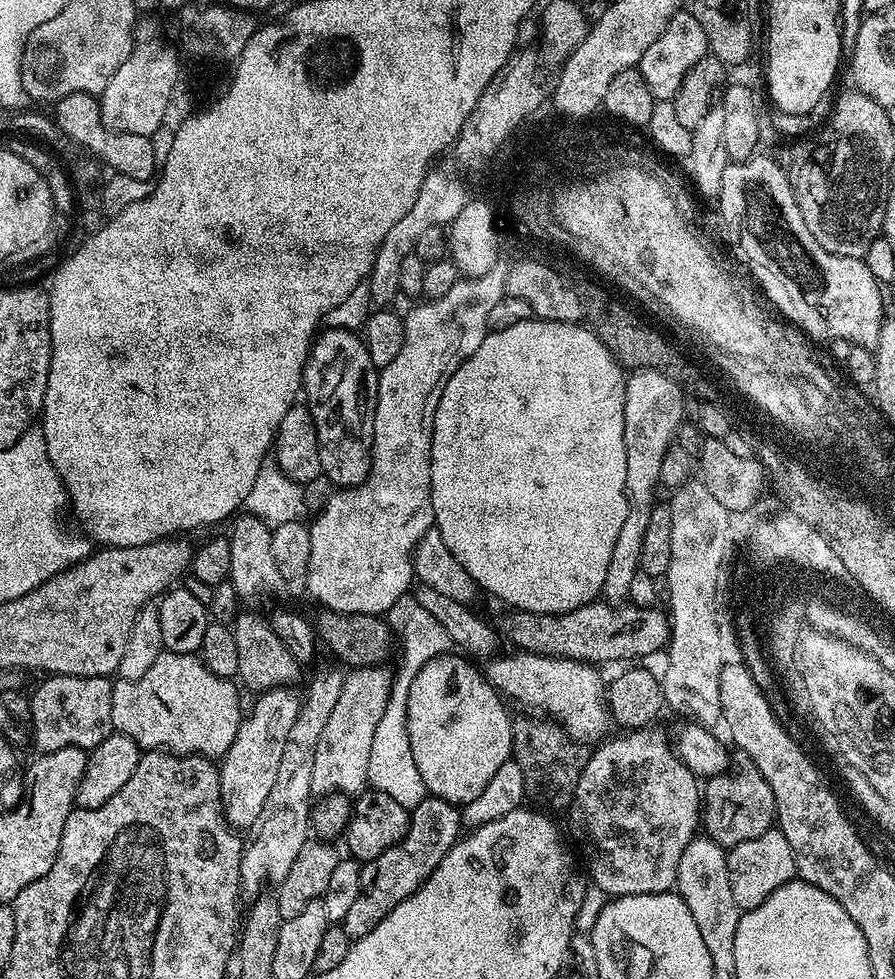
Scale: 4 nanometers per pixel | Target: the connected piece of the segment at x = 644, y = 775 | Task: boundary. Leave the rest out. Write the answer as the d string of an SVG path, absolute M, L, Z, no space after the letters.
M636 730L631 734L620 734L624 736L617 740L601 743L596 749L601 748L585 759L576 794L572 797L572 836L588 859L591 883L601 888L608 898L638 894L654 896L669 891L676 882L678 862L702 820L701 781L683 764L670 744L668 746L662 737L650 733Z

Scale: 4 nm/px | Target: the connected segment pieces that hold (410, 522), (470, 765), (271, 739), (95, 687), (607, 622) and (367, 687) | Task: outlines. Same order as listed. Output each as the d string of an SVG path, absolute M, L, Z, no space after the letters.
M497 262L484 276L475 278L461 278L447 294L442 294L436 299L425 299L417 303L410 315L404 318L404 341L402 351L398 353L398 358L390 362L390 366L379 369L378 390L376 391L376 413L374 414L374 438L372 439L372 469L366 479L354 488L342 488L333 491L333 496L329 498L328 505L320 512L320 517L316 521L311 521L308 533L310 534L310 566L308 567L308 582L306 592L309 592L321 605L321 609L344 613L346 615L364 614L380 616L385 614L394 606L398 598L409 591L414 584L414 573L412 571L412 552L418 546L418 542L426 534L426 530L433 527L434 517L432 514L432 479L430 478L430 466L432 465L432 431L434 430L434 414L438 410L438 402L442 398L442 390L446 390L446 382L482 346L485 336L490 329L486 322L486 314L505 296L504 283L508 277L508 268L503 263Z
M455 655L435 657L415 669L412 685L408 688L408 737L425 789L433 796L463 806L482 794L498 768L510 760L513 717L508 716L504 709L505 701L485 673L480 668L476 669L471 659Z
M292 686L269 688L257 695L256 705L252 708L252 717L241 723L238 734L230 750L219 765L221 780L221 806L224 816L232 828L251 829L255 825L281 765L282 750L286 745L294 720L298 718L301 693Z
M52 674L43 680L29 697L30 730L37 753L44 755L69 747L89 752L112 736L113 681L109 677Z
M593 602L590 604L583 604L582 606L578 606L574 610L570 610L569 612L521 612L519 610L509 611L509 616L505 618L501 624L498 624L498 631L503 637L505 641L508 640L513 644L511 646L513 649L519 650L521 653L533 652L538 655L546 655L546 656L565 656L570 659L587 661L589 664L593 666L601 666L600 664L608 664L611 660L628 660L624 662L636 662L639 656L652 656L656 651L663 649L665 645L667 645L669 641L669 613L667 611L662 610L659 612L656 606L651 607L640 607L631 602L625 602L619 606L615 604L610 604L607 602Z
M384 666L378 672L364 672L361 667L357 667L345 675L338 702L331 711L330 718L323 727L322 736L318 739L317 749L314 750L313 777L310 786L317 797L323 798L333 794L359 794L365 791L368 784L370 742L374 742L374 730L386 710L388 696L392 693L394 676L389 672L389 669Z

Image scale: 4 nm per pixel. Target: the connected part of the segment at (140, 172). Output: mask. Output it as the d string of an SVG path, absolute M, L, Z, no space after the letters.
M91 92L70 94L66 98L55 101L56 116L54 123L73 144L87 150L97 161L109 164L113 173L129 175L130 178L151 181L158 172L158 161L152 149L151 139L147 136L114 132L102 122L100 101Z

